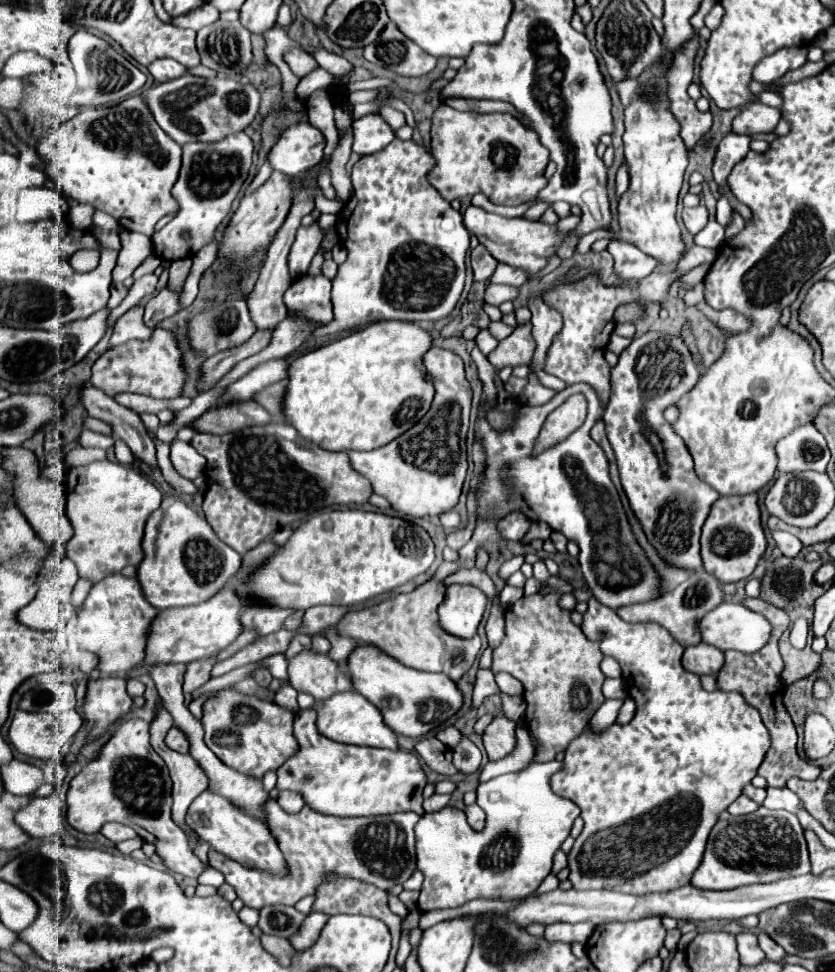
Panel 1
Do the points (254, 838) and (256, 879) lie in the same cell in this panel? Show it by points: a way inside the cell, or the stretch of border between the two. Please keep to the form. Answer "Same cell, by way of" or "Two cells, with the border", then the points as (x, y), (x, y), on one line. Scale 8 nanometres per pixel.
Two cells, with the border (216, 850), (244, 866), (269, 870), (271, 873), (275, 873), (275, 875), (285, 875), (287, 868), (285, 867), (282, 851), (266, 823)

